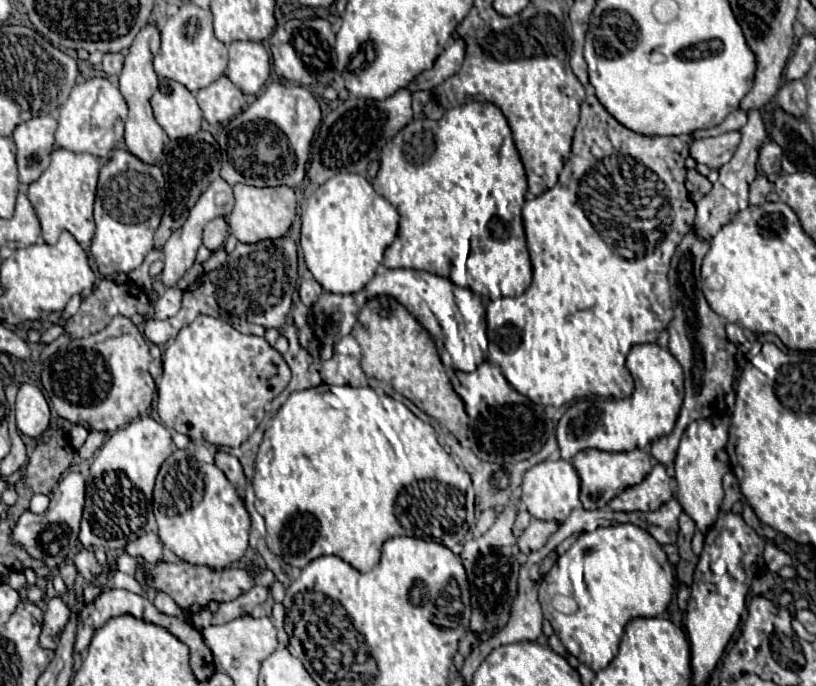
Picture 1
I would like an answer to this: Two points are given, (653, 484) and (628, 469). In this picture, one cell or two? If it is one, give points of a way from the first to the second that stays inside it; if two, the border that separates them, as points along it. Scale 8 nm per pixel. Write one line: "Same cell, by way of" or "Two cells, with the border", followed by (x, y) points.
Two cells, with the border (607, 508), (608, 503), (616, 495), (623, 493), (624, 489), (627, 489), (629, 486), (639, 485), (652, 471), (654, 462)

